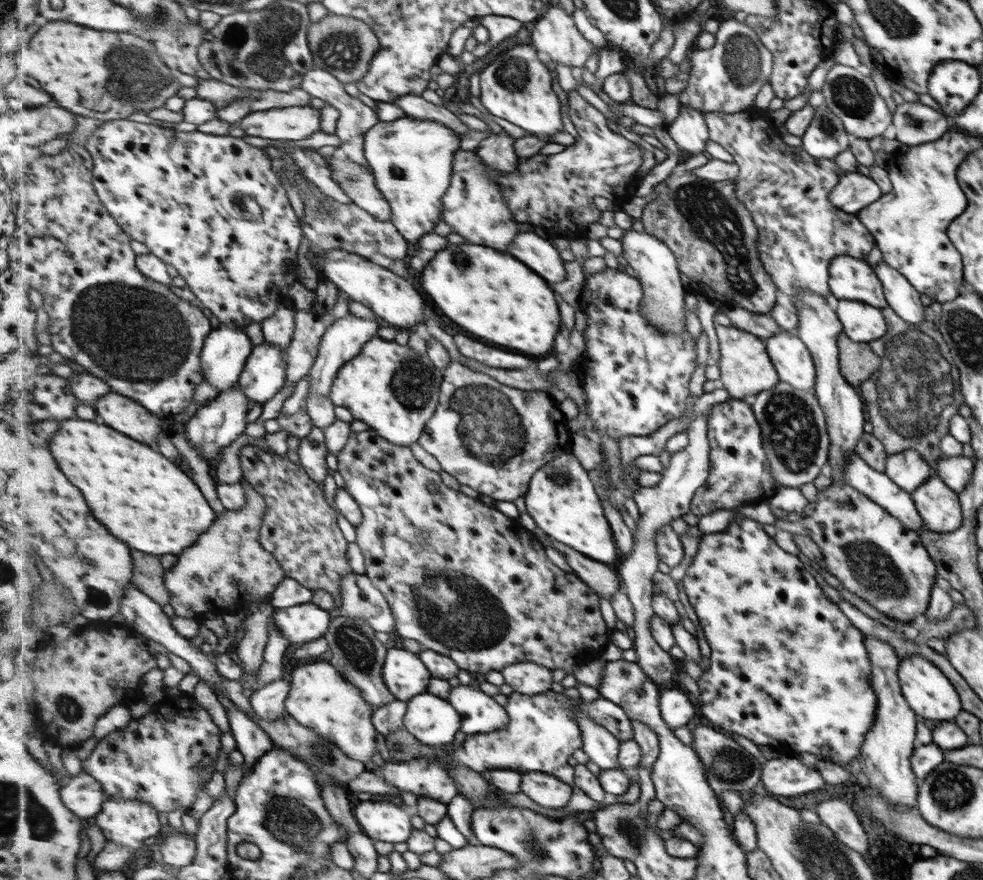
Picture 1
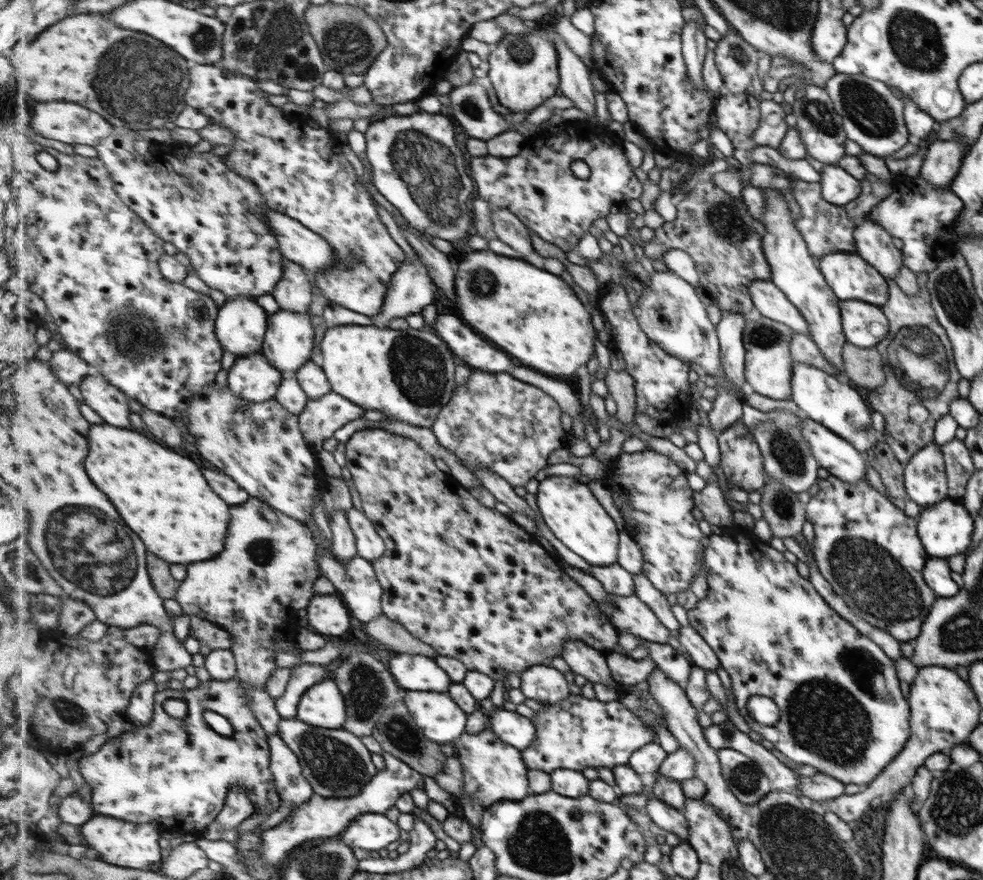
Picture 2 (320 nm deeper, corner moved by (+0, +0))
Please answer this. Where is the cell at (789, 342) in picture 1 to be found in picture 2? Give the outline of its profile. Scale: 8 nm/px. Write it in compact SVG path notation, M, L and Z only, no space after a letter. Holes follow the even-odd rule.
M792 361L791 368L792 395L790 399L795 402L799 411L811 420L817 421L829 432L836 433L843 440L847 440L857 452L864 453L869 450L878 440L881 434L871 426L869 418L869 408L865 406L863 398L859 402L859 394L851 388L845 386L845 382L813 367L811 364Z

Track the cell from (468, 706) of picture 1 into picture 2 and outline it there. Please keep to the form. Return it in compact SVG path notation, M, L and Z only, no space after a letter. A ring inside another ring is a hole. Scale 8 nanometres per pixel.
M489 707L486 724L488 730L493 730L501 740L520 751L527 750L537 738L537 727L533 720L515 711Z

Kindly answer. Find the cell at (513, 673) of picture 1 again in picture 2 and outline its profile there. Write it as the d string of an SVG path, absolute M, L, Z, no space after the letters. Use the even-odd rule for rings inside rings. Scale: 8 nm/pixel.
M537 665L521 673L521 687L527 699L557 705L569 698L569 682L563 672L549 665Z

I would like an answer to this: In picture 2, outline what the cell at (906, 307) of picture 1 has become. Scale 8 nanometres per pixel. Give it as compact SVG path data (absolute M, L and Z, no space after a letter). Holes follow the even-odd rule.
M863 216L863 222L855 230L856 254L868 261L886 280L897 274L902 266L900 250L891 243L891 236L873 220Z

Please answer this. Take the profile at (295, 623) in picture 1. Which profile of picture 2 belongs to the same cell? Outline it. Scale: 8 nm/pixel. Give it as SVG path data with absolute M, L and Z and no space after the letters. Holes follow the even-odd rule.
M338 593L316 596L307 608L309 628L329 639L338 639L349 630L352 615Z

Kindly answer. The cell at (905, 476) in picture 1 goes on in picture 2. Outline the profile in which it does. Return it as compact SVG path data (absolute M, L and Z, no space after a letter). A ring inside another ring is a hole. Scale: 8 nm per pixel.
M935 442L926 444L913 454L904 465L902 475L907 498L920 508L947 497L942 454Z

